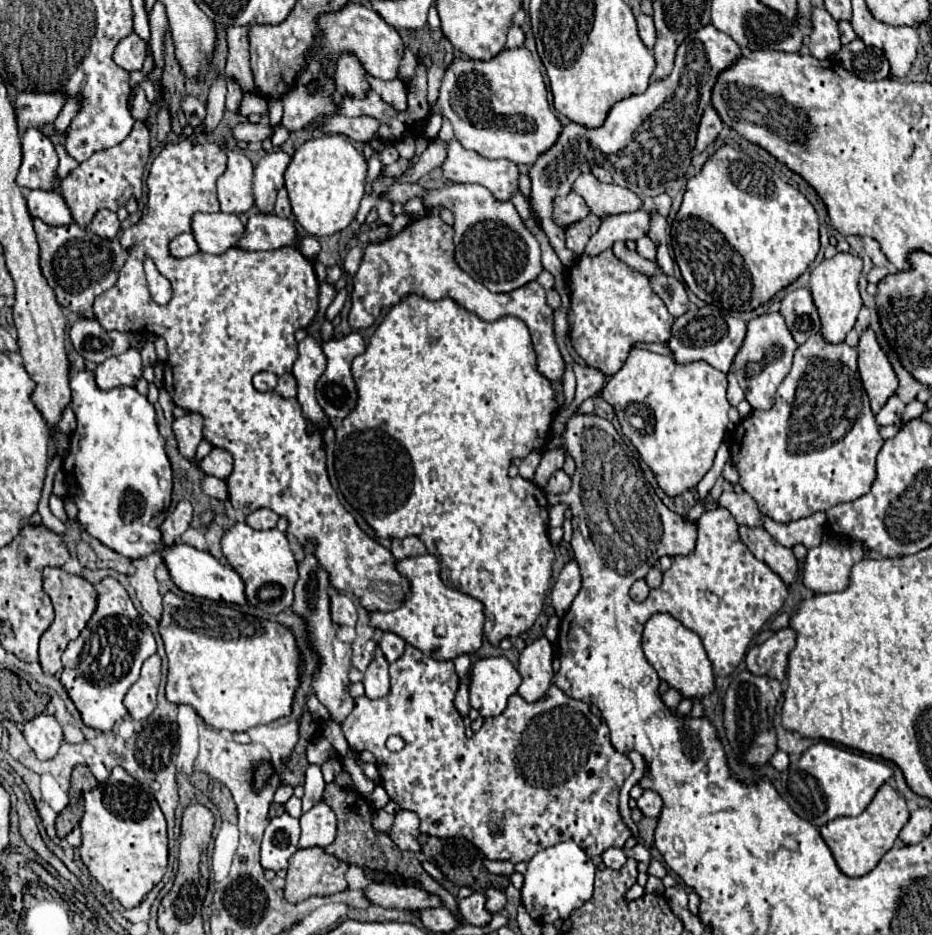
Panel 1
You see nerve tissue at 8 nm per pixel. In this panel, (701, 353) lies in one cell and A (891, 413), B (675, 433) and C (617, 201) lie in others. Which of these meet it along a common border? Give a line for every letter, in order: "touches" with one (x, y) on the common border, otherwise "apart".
A: apart
B: touches (697, 361)
C: apart

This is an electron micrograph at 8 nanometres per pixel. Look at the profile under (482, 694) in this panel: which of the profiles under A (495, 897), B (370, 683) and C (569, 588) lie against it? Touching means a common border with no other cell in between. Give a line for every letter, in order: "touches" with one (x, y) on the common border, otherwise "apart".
A: apart
B: apart
C: apart

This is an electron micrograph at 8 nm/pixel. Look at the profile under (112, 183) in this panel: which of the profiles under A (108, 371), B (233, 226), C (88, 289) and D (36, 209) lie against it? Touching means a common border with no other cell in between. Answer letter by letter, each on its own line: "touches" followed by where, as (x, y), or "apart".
A: apart
B: apart
C: touches (79, 225)
D: touches (66, 203)

